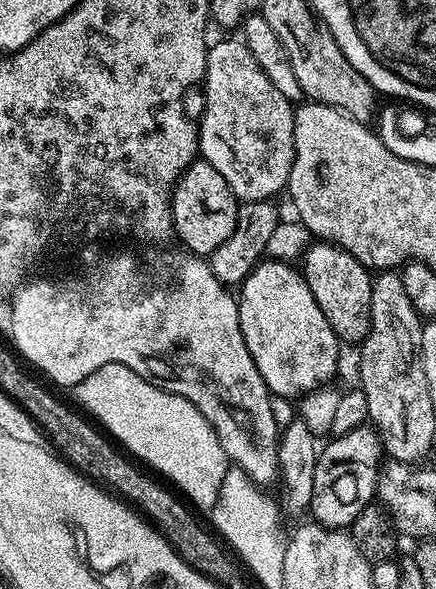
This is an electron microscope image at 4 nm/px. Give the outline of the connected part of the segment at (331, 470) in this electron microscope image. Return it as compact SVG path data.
M367 423L348 433L332 436L330 440L332 441L327 446L319 449L317 467L313 471L313 499L309 513L326 529L346 530L353 523L353 519L361 515L364 507L376 500L379 468L385 457L383 442Z

